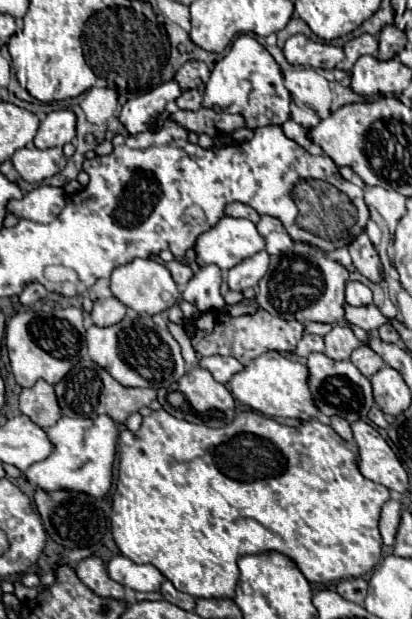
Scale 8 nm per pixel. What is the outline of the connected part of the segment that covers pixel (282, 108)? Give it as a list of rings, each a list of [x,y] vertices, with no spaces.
[[[240,34],[230,52],[216,62],[204,90],[204,108],[220,108],[226,112],[242,112],[246,126],[282,126],[290,118],[290,92],[282,82],[282,72],[268,50],[248,34]]]

